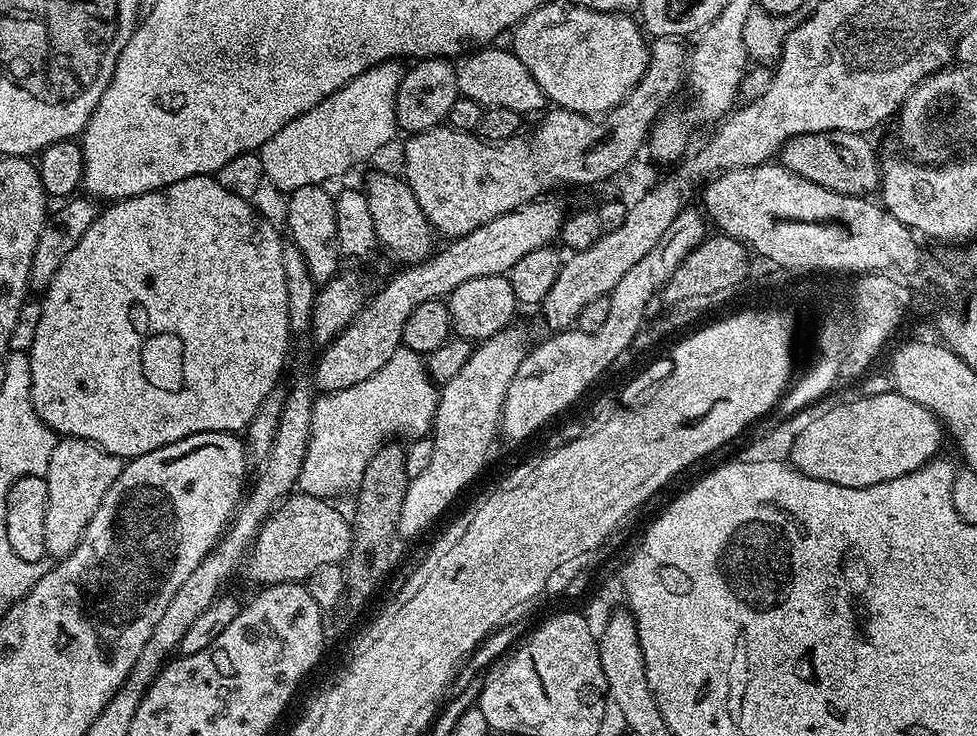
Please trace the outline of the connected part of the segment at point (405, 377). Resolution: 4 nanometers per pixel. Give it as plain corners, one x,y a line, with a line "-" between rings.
403,346
397,348
394,358
390,358
390,362
386,362
386,366
378,370
378,374
366,378
366,382
358,382
358,386
350,386
346,390
317,395
316,405
312,408
312,437
308,443
306,458
302,462
299,491
306,496
321,498
336,498
332,496
339,492
351,493
359,485
370,458
374,458
383,444
400,436
424,438
429,435
439,400
437,385
428,375
421,353
412,352

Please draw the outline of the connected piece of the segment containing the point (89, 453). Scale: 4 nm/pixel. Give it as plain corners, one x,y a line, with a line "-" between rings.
77,436
57,439
54,454
50,454
48,467
48,509
46,510
46,553
59,562
76,549
88,529
94,510
102,506
106,490
114,486
114,478
122,474
125,461
121,457
102,450
97,444

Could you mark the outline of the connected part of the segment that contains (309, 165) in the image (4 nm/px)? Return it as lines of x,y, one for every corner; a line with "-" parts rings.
387,60
342,86
330,98
318,102
306,114
294,118
274,138
258,149
264,179
281,194
311,184
327,185
327,180
348,172
352,164
368,160
398,135
395,102
406,71
400,60

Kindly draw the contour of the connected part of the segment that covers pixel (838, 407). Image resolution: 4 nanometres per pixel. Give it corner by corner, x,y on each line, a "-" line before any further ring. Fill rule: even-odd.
887,390
873,396
857,395
857,400
848,400
845,404
833,403
821,419
816,419
793,444
790,463
802,474
818,478
822,482
834,482
834,486
865,488
878,482
890,482
907,472
918,470
929,460
937,459
940,448
942,425
936,415
926,406
918,406
900,392

